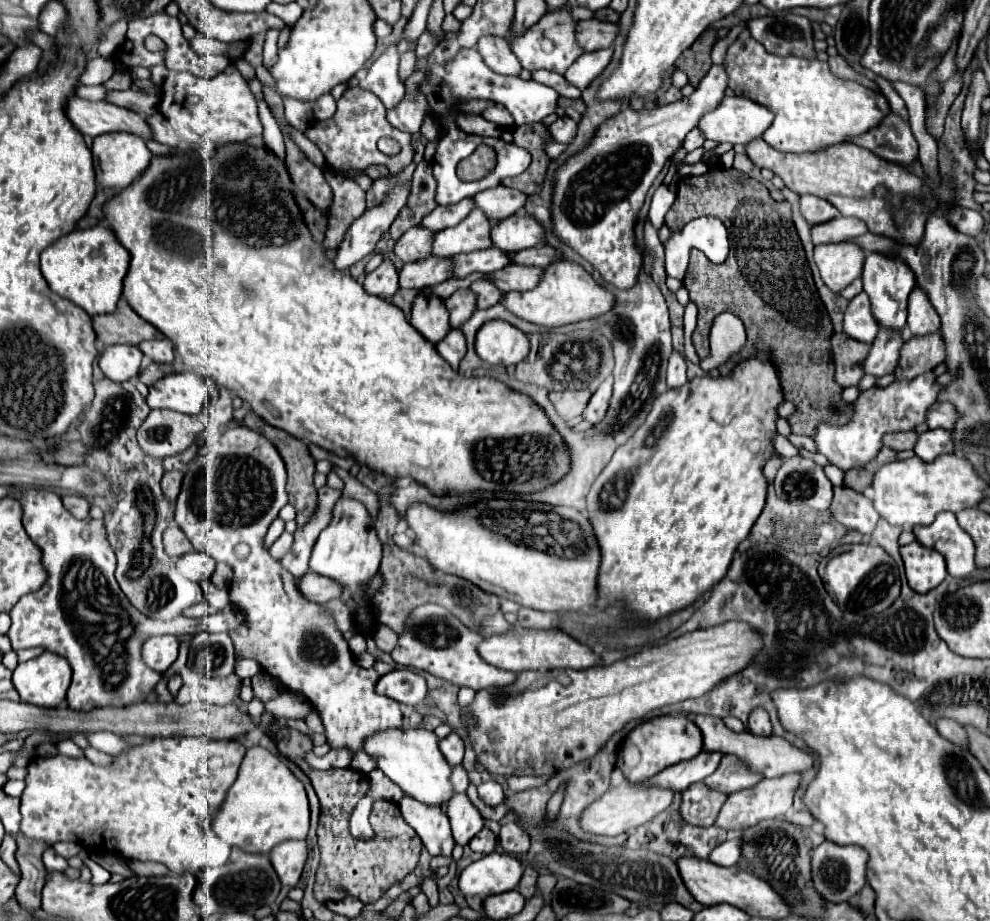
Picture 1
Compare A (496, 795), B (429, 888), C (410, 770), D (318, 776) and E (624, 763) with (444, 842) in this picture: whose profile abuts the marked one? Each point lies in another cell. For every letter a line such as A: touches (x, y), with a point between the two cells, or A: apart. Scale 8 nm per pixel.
A: apart
B: apart
C: touches (421, 801)
D: touches (412, 829)
E: apart

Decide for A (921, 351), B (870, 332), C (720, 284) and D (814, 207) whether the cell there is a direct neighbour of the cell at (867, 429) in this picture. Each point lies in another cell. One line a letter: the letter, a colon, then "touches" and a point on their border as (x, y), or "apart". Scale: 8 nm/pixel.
A: touches (914, 377)
B: apart
C: touches (820, 423)
D: apart

